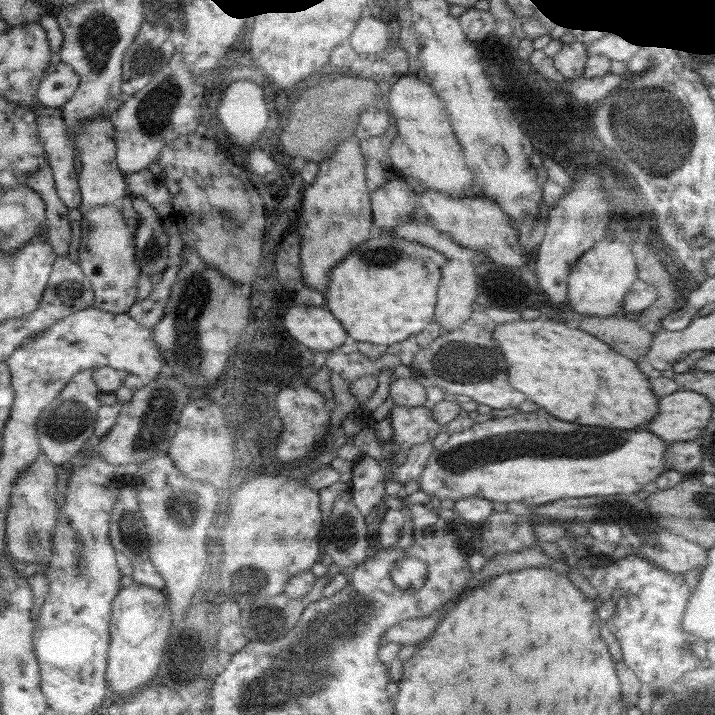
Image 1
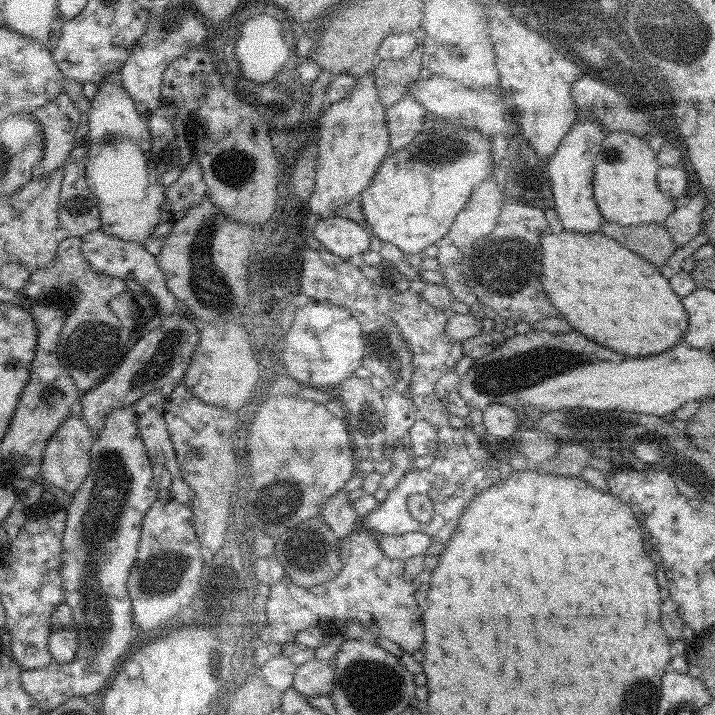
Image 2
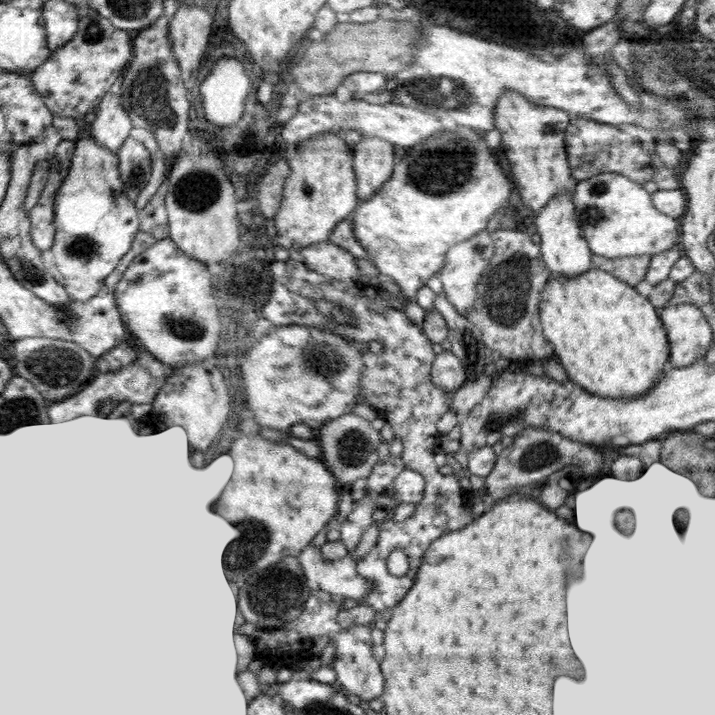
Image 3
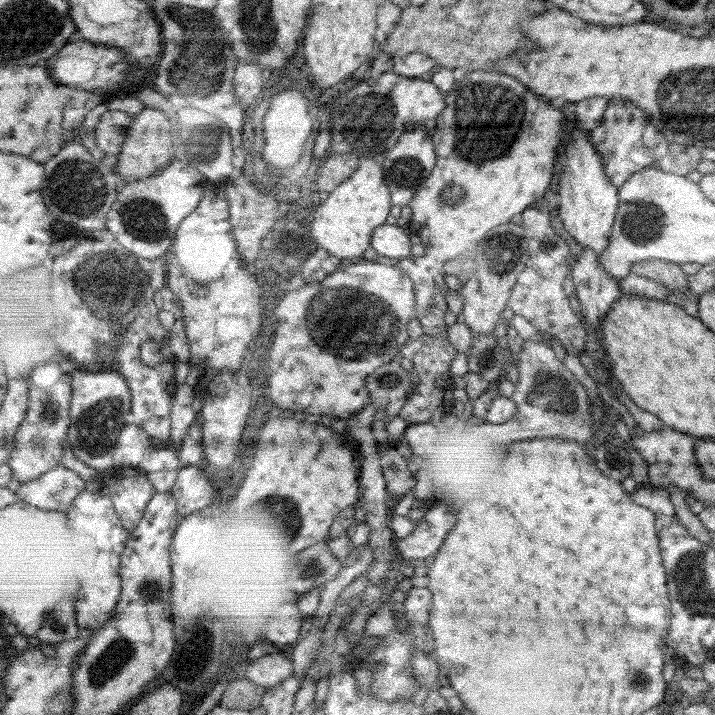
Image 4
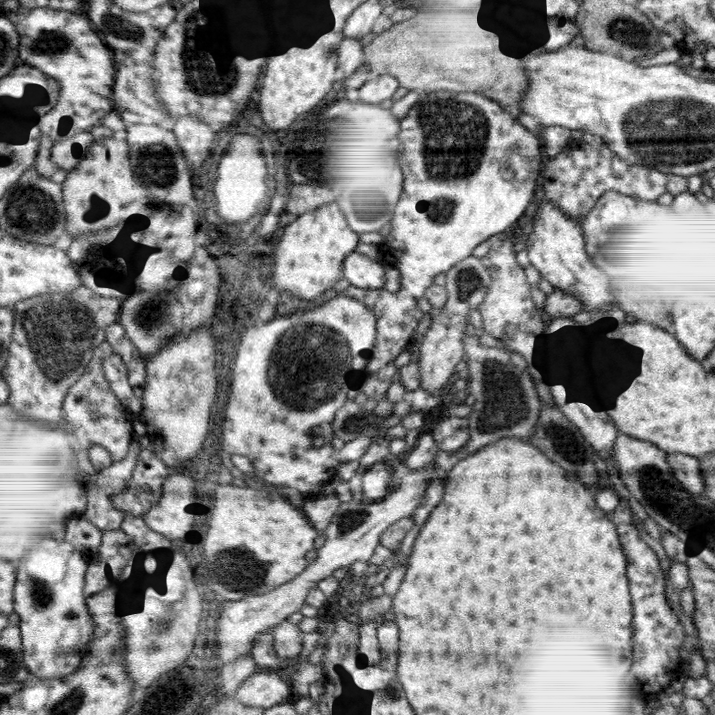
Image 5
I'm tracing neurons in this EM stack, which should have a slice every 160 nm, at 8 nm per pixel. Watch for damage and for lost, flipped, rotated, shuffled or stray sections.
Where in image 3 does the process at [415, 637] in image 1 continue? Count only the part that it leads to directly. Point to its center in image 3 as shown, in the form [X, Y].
[339, 577]

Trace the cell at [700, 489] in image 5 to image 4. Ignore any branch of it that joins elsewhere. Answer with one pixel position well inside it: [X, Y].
[711, 456]

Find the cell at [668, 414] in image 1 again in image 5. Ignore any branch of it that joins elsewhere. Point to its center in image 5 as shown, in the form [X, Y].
[696, 315]

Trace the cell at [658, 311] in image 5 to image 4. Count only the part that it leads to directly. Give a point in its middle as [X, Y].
[673, 276]

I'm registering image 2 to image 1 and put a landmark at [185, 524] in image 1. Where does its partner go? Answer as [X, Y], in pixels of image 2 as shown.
[213, 436]

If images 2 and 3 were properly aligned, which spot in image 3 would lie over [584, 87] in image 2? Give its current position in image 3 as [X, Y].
[570, 126]

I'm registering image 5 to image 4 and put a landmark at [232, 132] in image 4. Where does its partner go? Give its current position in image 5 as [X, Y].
[187, 155]

